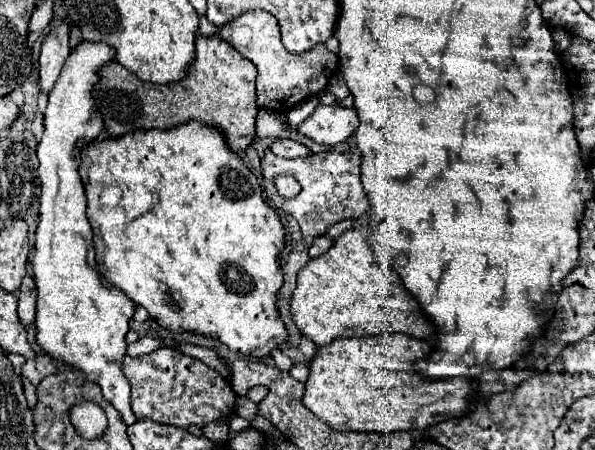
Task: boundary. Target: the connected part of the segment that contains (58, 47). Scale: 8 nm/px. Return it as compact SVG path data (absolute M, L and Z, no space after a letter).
M56 20L56 26L46 34L46 38L42 42L42 52L40 52L40 88L42 88L42 92L46 92L46 94L50 92L68 54L70 54L68 24L64 20Z

